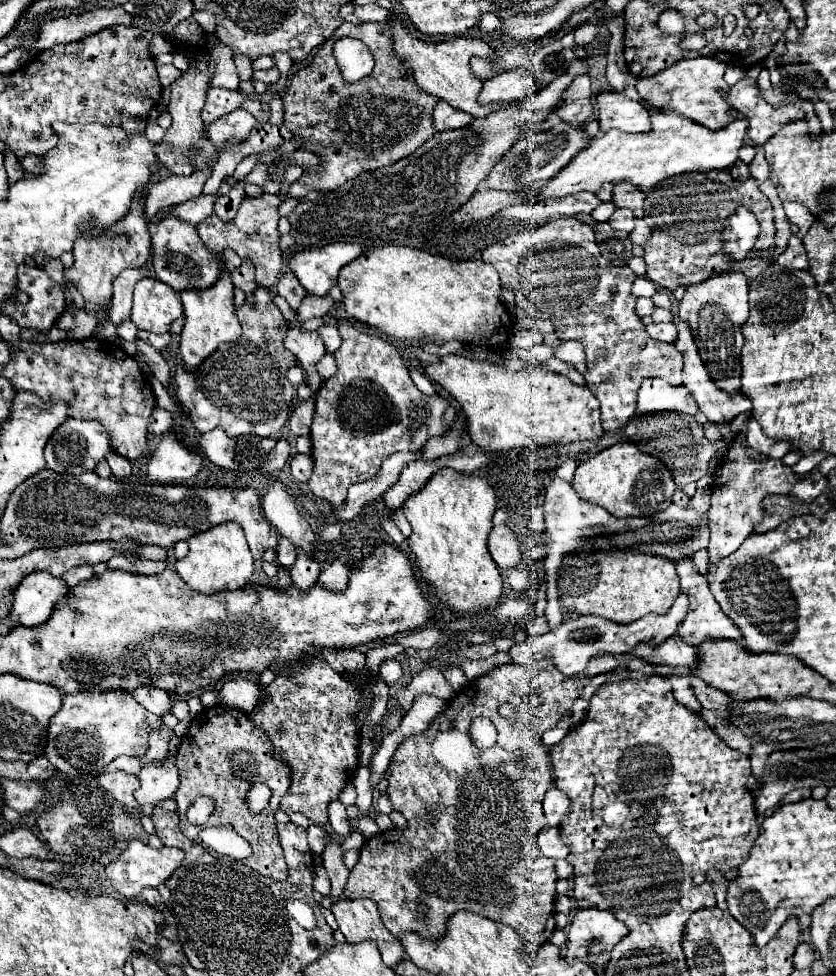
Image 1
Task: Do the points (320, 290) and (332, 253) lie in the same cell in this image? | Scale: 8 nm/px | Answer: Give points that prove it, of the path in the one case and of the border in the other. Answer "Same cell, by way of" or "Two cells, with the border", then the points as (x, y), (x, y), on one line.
Same cell, by way of (311, 266), (318, 259)

